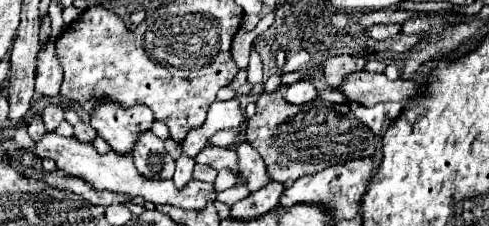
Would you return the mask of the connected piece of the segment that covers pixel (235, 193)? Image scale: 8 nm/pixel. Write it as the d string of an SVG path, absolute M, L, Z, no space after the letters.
M239 180L237 186L233 186L228 190L225 190L217 195L217 200L225 203L228 206L233 206L239 200L247 197L249 190L243 180Z

